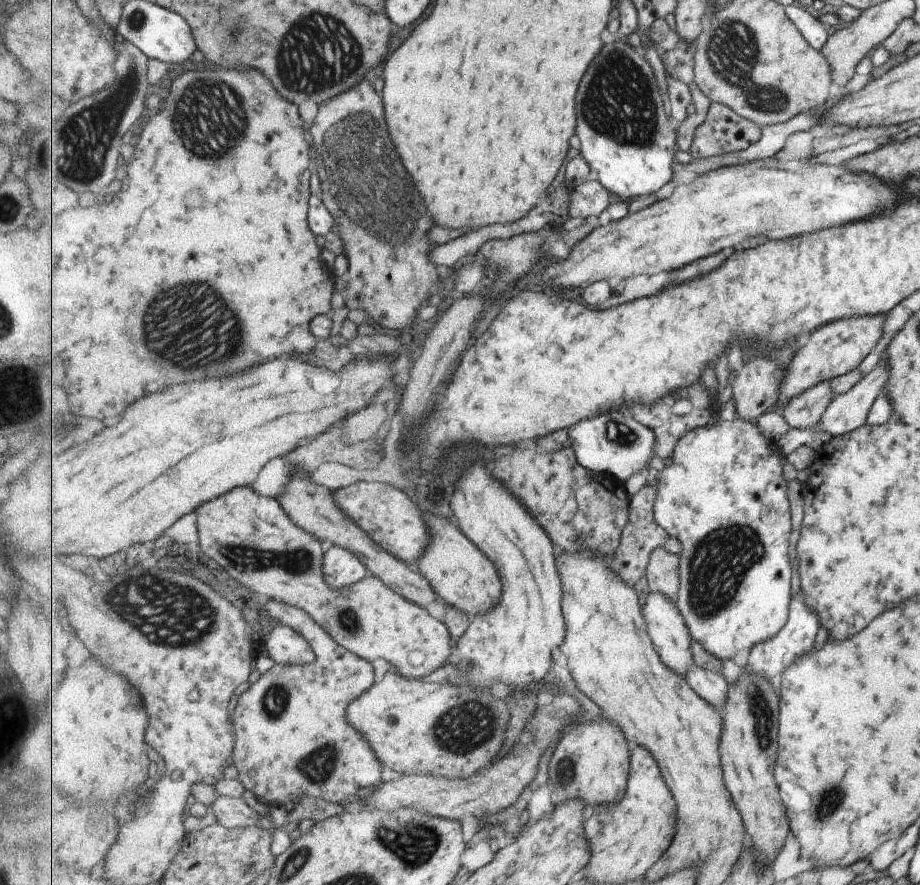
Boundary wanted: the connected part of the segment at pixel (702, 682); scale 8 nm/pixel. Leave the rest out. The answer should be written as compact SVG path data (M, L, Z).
M695 663L686 679L689 686L692 686L693 690L696 690L701 698L707 700L715 710L722 711L725 708L729 698L729 684L719 672L705 670Z

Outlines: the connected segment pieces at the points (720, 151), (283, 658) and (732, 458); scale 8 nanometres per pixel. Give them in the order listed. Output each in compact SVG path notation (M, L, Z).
M711 102L706 119L696 128L690 147L693 160L720 157L732 152L748 149L761 140L763 129L752 120L737 114L732 108Z
M279 623L262 642L276 664L305 666L317 660L316 651L307 639L286 624Z
M739 417L734 420L723 420L721 418L711 426L695 428L685 438L681 438L673 458L659 472L660 482L657 485L657 504L655 505L656 520L669 532L671 538L676 538L682 545L679 554L681 556L681 566L679 566L681 576L680 599L676 603L684 614L692 638L695 638L709 654L713 654L719 660L732 660L741 650L749 648L752 651L761 642L771 641L785 628L785 623L790 615L791 596L793 596L793 572L791 572L789 550L791 550L793 518L791 518L791 502L789 502L790 493L787 492L790 480L785 478L784 463L785 456L779 452L777 443L769 440L763 434L763 430L757 426L757 423L751 424L751 422Z

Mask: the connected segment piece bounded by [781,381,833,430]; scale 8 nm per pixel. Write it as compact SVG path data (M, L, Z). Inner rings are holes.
M829 381L819 382L800 397L783 403L781 413L791 428L810 430L819 422L832 397Z

